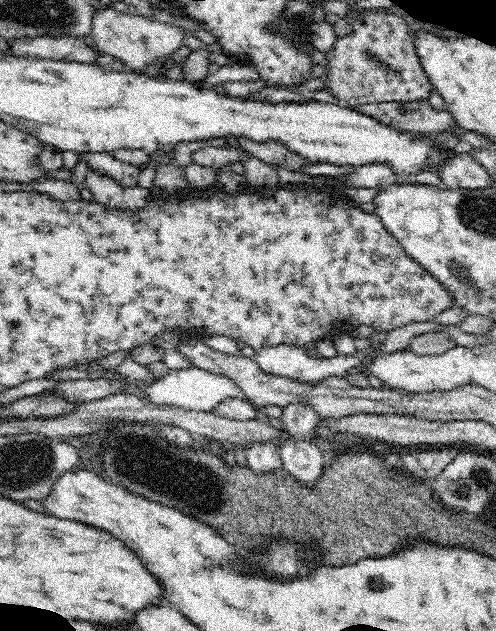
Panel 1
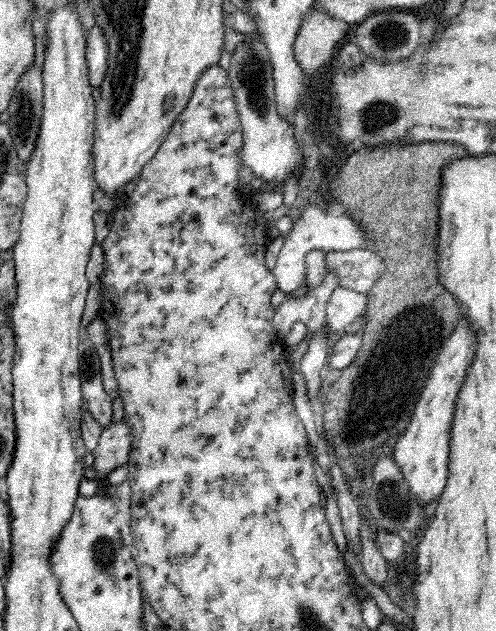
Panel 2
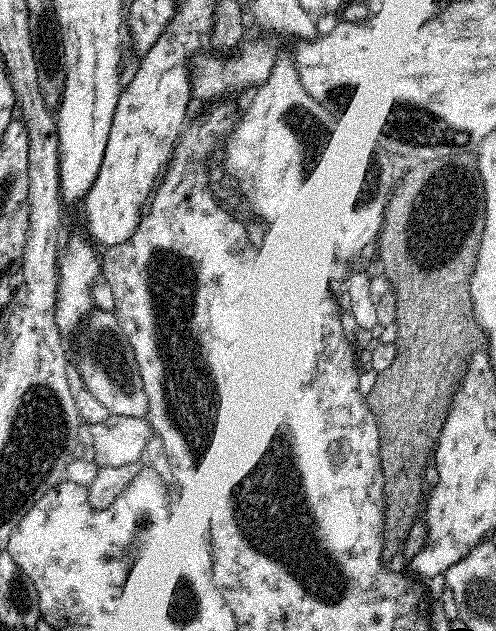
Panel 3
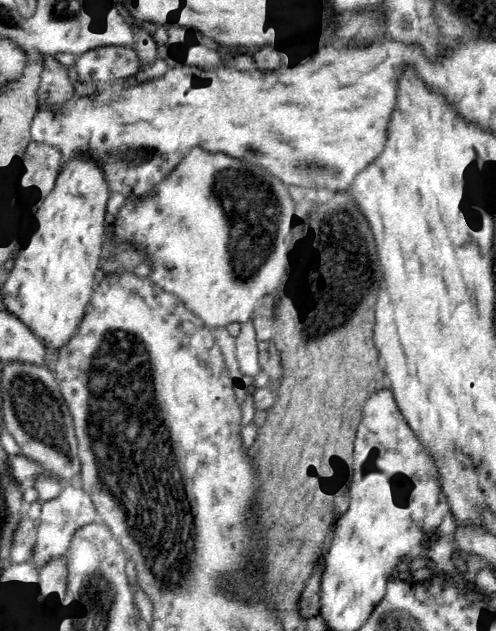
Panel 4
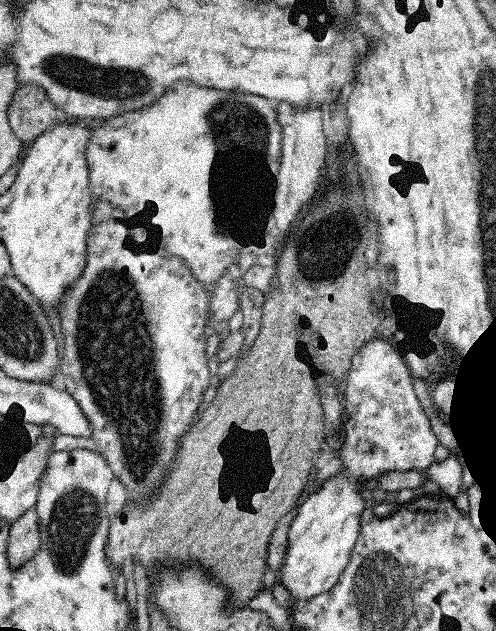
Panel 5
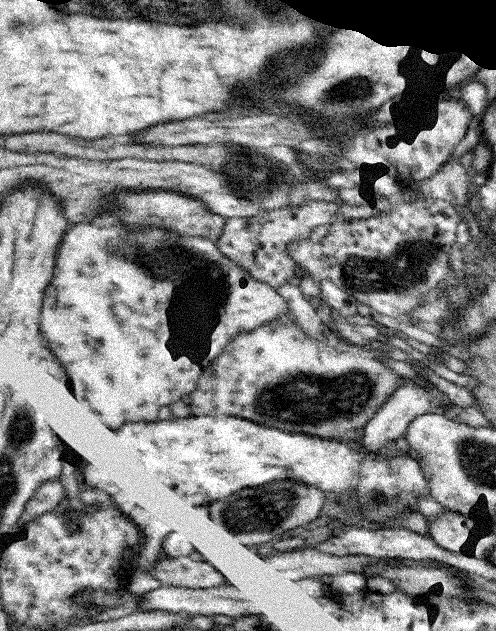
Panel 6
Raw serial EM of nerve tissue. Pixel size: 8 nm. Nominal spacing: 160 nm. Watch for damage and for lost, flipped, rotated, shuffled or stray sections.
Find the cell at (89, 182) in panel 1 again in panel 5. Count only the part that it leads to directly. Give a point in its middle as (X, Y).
(23, 544)

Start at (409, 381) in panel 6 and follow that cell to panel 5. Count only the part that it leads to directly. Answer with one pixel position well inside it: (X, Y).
(43, 404)

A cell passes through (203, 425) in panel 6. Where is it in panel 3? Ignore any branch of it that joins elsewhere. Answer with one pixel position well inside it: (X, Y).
(146, 120)

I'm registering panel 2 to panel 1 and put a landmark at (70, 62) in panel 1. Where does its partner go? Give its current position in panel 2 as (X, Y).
(1, 484)

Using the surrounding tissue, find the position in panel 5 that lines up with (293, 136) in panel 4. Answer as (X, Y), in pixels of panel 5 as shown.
(292, 73)

